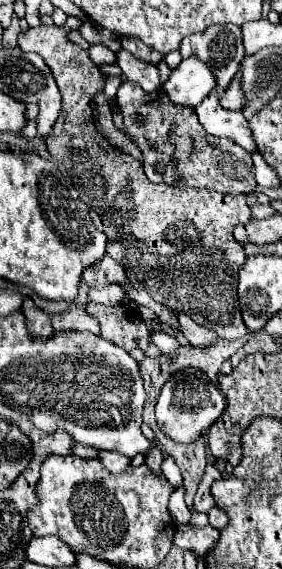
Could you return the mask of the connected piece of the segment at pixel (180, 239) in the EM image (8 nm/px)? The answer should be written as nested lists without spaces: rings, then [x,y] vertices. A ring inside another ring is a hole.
[[[68,17],[61,26],[39,25],[19,33],[17,39],[17,45],[23,51],[33,51],[43,57],[63,97],[61,115],[53,127],[53,133],[45,141],[51,157],[67,169],[75,189],[81,195],[81,201],[89,207],[93,223],[107,235],[107,255],[111,255],[115,261],[119,261],[119,265],[125,267],[127,277],[135,289],[147,291],[157,303],[165,307],[191,315],[195,323],[207,325],[207,329],[215,331],[223,339],[235,341],[245,337],[247,327],[243,325],[240,307],[237,305],[237,271],[247,257],[243,245],[239,245],[233,237],[235,225],[247,223],[251,219],[251,207],[247,205],[245,195],[223,195],[217,191],[193,187],[179,189],[165,183],[155,185],[145,177],[139,161],[115,149],[103,135],[97,133],[91,99],[99,89],[103,89],[105,77],[91,61],[89,53],[67,37],[69,31],[80,28],[81,25],[80,19]]]

